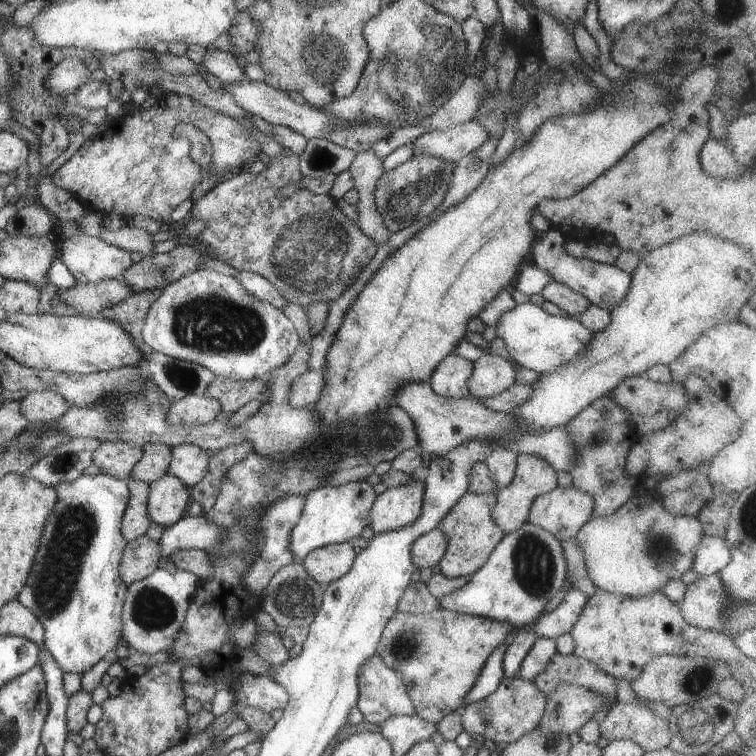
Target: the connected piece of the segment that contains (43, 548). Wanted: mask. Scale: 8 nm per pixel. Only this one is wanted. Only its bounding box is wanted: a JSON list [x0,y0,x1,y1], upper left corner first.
[17,473,130,677]

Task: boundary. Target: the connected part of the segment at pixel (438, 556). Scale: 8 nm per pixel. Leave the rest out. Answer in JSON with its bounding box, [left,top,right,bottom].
[410,528,446,568]

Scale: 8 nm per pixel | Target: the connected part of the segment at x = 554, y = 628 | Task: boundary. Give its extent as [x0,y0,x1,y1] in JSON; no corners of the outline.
[532,591,589,639]

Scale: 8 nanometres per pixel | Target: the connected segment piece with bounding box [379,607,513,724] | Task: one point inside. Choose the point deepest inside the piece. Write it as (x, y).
(440, 655)

